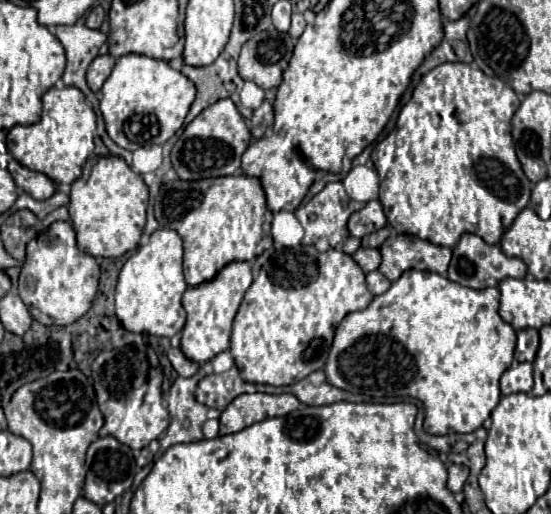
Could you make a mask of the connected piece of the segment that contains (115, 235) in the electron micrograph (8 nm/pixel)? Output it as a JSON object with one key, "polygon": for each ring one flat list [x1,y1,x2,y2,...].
{"polygon":[[105,155,89,161,81,179,71,183,69,215,81,251,93,257,121,257,139,245,149,201,143,177,131,171,123,157]]}

